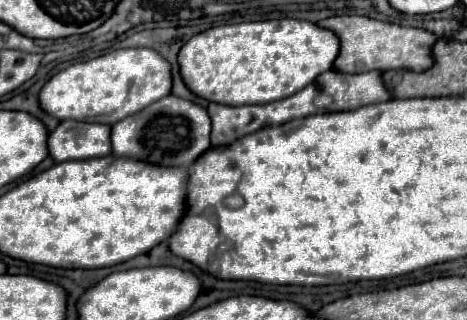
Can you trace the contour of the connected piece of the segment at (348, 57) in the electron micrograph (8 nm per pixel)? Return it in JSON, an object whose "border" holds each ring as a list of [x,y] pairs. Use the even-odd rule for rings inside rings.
{"border":[[[333,16],[327,20],[317,22],[317,26],[327,28],[339,36],[341,48],[339,56],[333,62],[333,68],[345,74],[357,74],[357,72],[371,72],[371,70],[395,70],[395,68],[407,68],[413,72],[423,72],[431,66],[431,46],[435,44],[437,36],[419,30],[419,28],[405,28],[389,22],[371,20],[365,16]]]}

